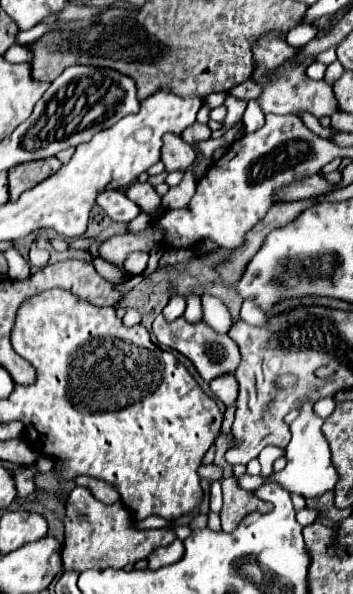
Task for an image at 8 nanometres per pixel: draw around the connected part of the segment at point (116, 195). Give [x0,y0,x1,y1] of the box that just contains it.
[95,189,141,223]

